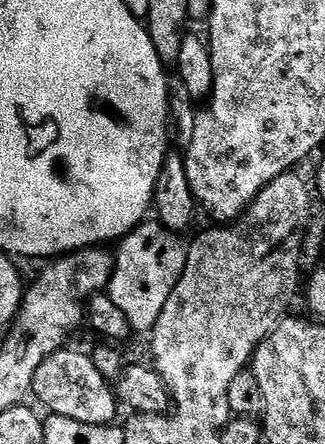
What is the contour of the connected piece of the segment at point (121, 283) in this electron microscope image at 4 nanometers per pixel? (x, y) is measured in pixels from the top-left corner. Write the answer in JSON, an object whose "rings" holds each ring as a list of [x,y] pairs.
{"rings":[[[145,220],[119,243],[106,293],[122,308],[122,316],[126,316],[133,331],[151,332],[158,316],[162,316],[162,308],[166,308],[166,300],[170,300],[170,292],[174,292],[174,284],[186,269],[188,246],[180,243],[180,238],[179,233],[166,229],[159,221]]]}

